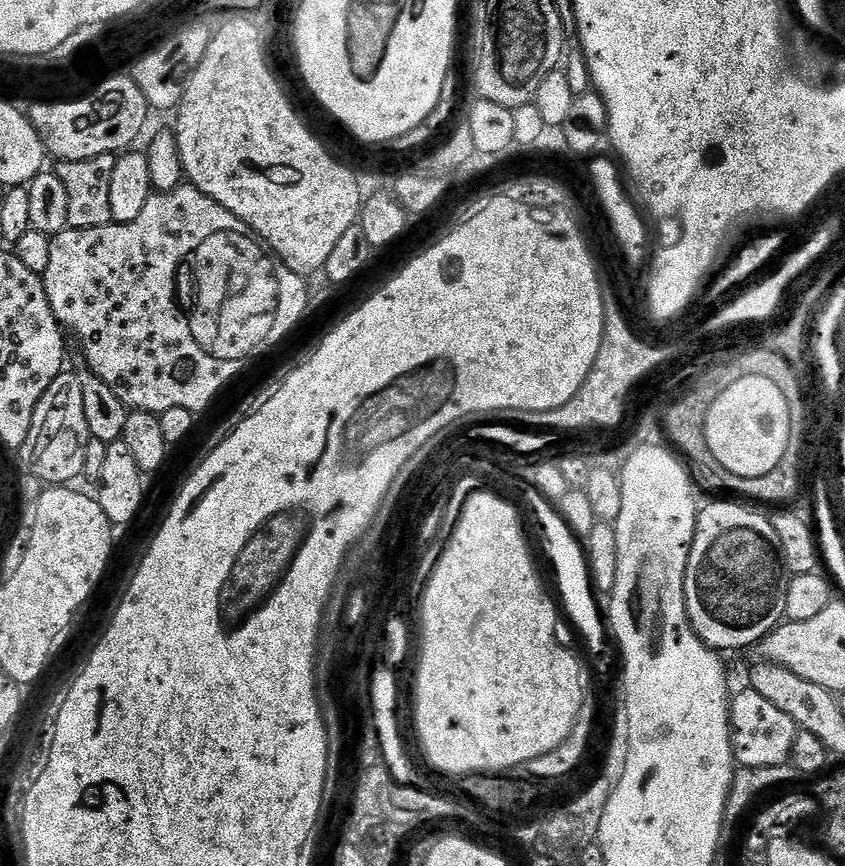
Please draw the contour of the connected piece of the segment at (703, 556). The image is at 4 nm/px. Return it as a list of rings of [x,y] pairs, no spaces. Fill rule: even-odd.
[[[720,500],[699,509],[696,518],[696,533],[688,548],[688,561],[684,575],[684,601],[692,629],[702,638],[702,642],[713,650],[727,654],[735,648],[759,645],[768,633],[785,619],[784,589],[786,569],[776,547],[776,535],[771,519],[763,516],[755,507],[744,502],[731,504]]]

